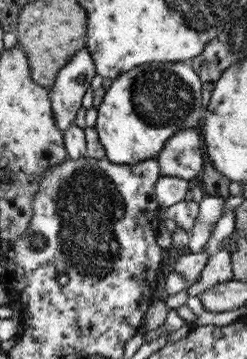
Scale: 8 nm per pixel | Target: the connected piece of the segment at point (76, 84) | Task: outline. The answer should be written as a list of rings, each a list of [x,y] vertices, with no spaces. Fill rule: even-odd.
[[[90,49],[79,50],[58,74],[52,89],[52,105],[58,127],[65,131],[78,116],[82,98],[96,78],[95,59]]]

